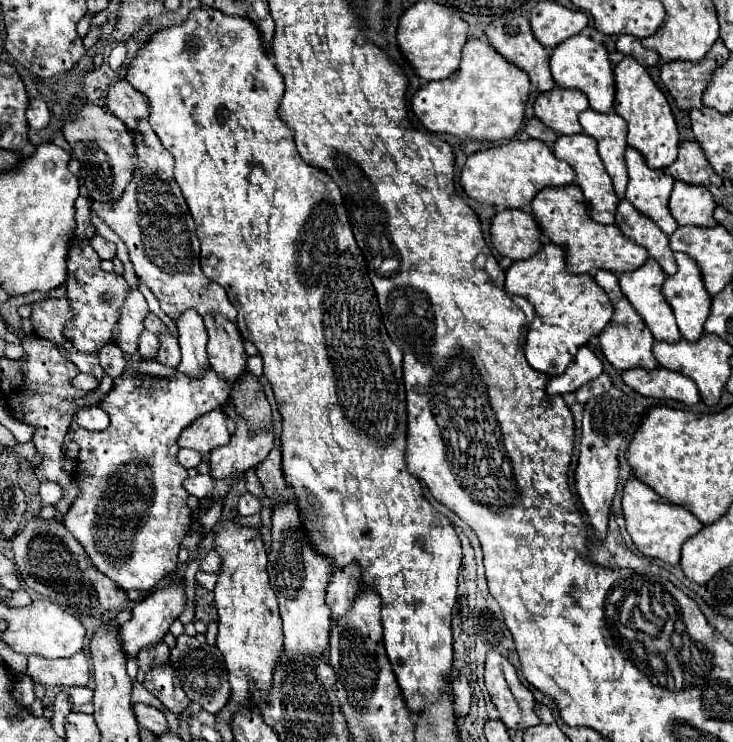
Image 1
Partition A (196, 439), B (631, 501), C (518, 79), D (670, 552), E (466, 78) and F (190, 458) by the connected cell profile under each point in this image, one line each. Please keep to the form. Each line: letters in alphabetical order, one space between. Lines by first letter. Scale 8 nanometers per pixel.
A
B D
C E
F

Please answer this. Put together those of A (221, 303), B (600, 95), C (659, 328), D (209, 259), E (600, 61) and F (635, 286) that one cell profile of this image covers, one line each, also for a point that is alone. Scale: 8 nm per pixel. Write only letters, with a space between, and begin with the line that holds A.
A
B E
C F
D

